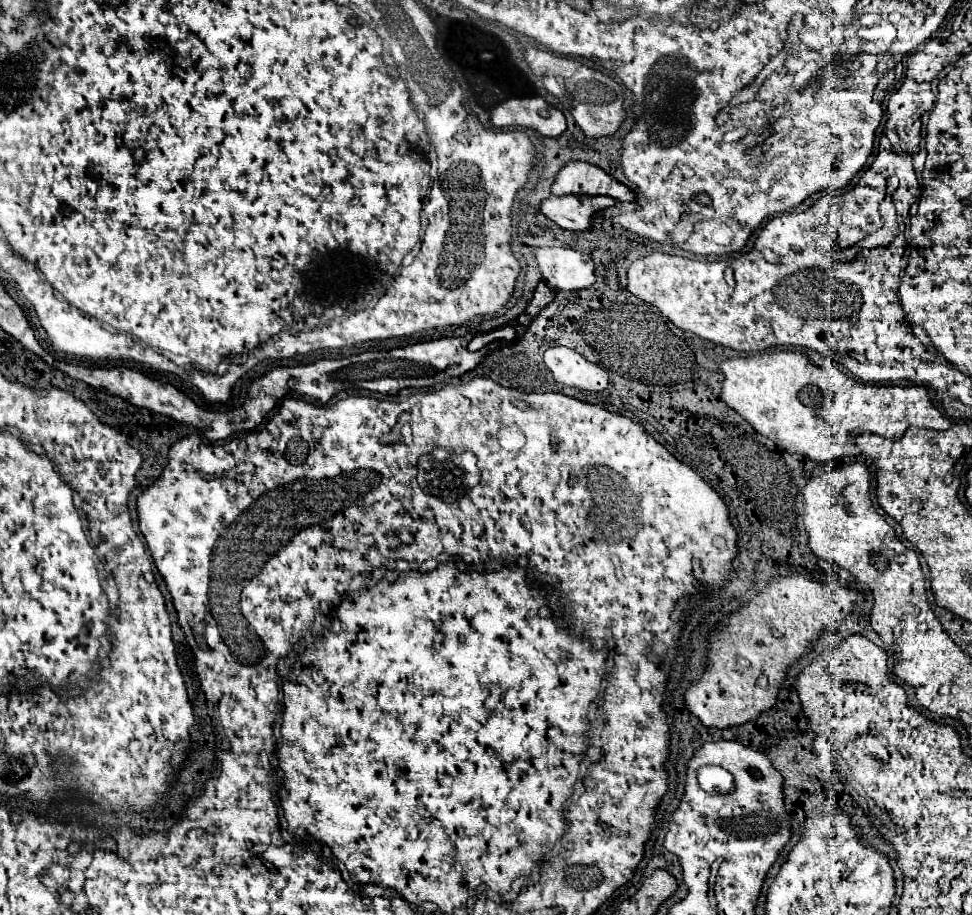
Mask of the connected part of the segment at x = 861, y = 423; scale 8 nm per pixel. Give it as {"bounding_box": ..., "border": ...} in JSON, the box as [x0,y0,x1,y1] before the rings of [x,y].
{"bounding_box":[719,351,951,463],"border":[[[769,351],[727,359],[719,367],[725,375],[721,401],[777,447],[821,463],[854,456],[857,448],[863,455],[861,447],[855,445],[861,433],[895,441],[903,437],[909,427],[951,427],[949,417],[941,415],[929,401],[925,387],[863,383],[841,371],[831,357],[825,359],[824,369],[813,365],[807,355],[799,351]]]}

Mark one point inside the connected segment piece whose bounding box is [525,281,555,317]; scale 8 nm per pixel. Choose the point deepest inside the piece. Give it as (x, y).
(542, 295)

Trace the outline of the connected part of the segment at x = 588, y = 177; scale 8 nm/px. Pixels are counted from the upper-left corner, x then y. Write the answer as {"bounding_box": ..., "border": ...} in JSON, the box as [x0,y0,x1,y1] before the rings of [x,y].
{"bounding_box":[551,161,635,201],"border":[[[569,161],[555,175],[551,185],[553,195],[611,195],[617,201],[633,201],[635,193],[615,181],[601,167],[585,161]]]}

